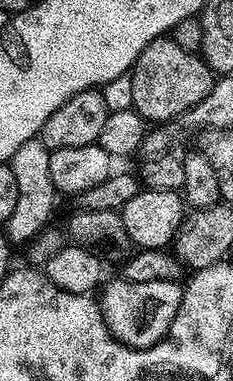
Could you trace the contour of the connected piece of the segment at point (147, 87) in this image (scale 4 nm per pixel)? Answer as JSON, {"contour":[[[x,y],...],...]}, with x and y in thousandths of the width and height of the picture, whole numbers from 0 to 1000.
{"contour":[[[721,92],[652,105],[605,134],[549,197],[562,205],[567,286],[597,297],[627,320],[755,318],[790,294],[820,289],[854,268],[871,268],[871,257],[888,257],[888,247],[914,234],[923,218],[923,192],[876,155],[841,136],[777,129],[768,110],[751,110]]]}

